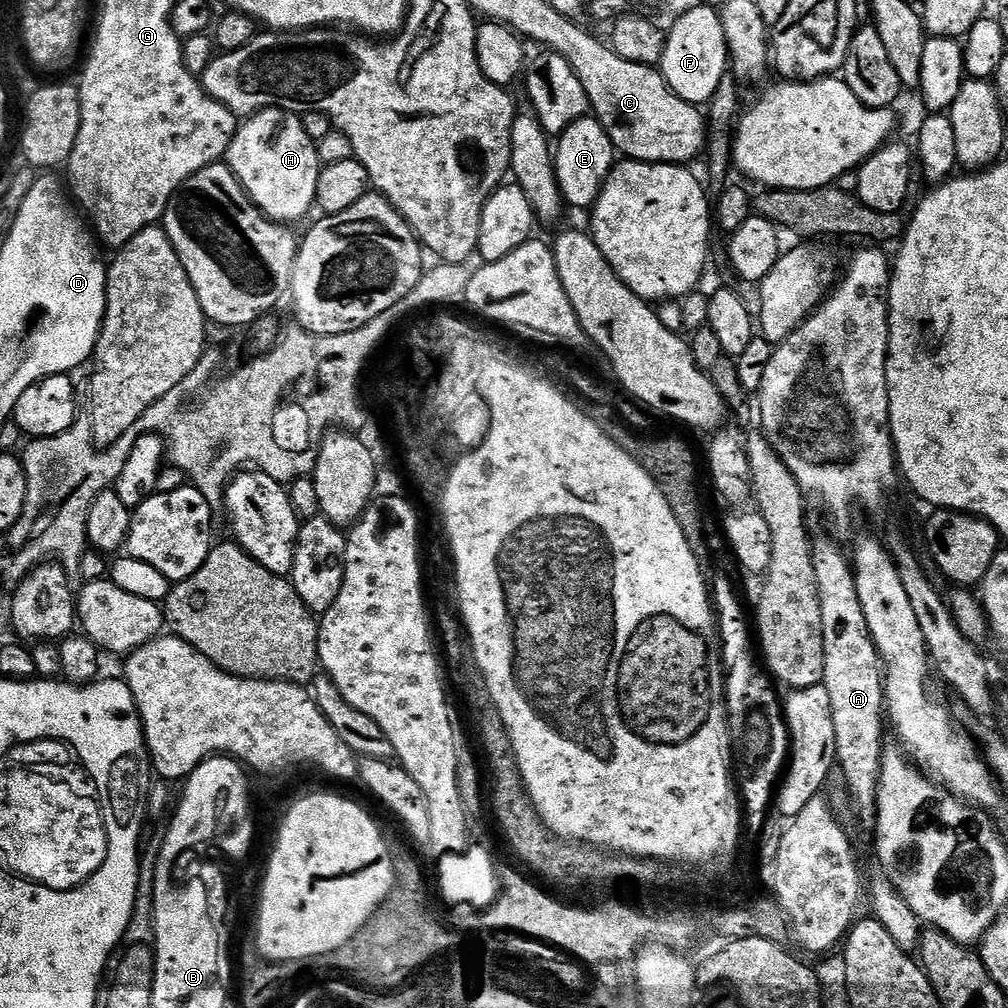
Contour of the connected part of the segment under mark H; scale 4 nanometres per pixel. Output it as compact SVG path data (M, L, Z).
M265 108L255 116L247 117L237 127L228 147L226 163L241 186L247 190L249 198L269 220L292 226L295 225L295 220L300 220L308 211L313 211L316 203L318 174L322 167L316 145L317 141L306 134L303 119L297 113L287 112L285 108Z

